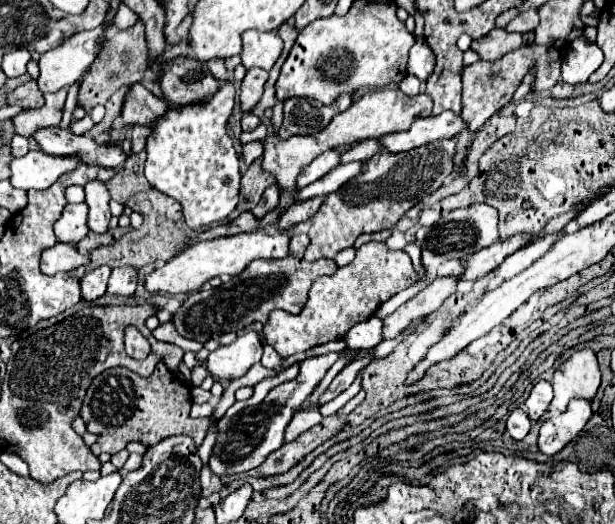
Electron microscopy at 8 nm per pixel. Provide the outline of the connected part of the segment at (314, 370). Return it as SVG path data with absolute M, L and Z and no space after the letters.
M326 353L326 355L304 359L300 363L300 373L296 379L274 387L260 405L246 407L244 411L236 413L226 427L220 427L212 457L208 461L210 469L216 475L234 475L234 473L244 473L258 467L268 453L276 451L284 443L284 431L288 423L292 421L296 409L310 397L310 393L322 381L326 371L340 359L340 355L342 353Z

